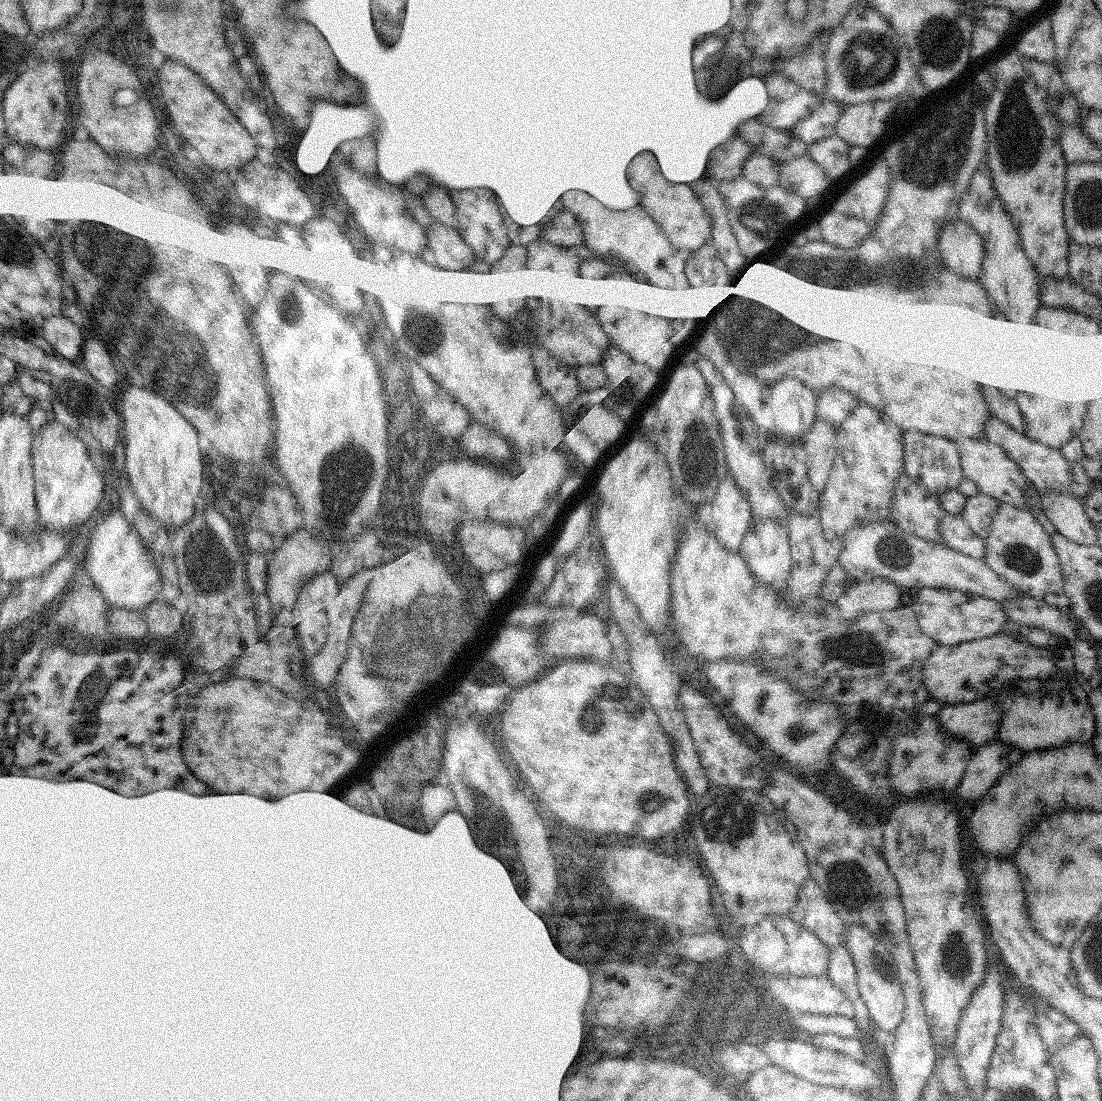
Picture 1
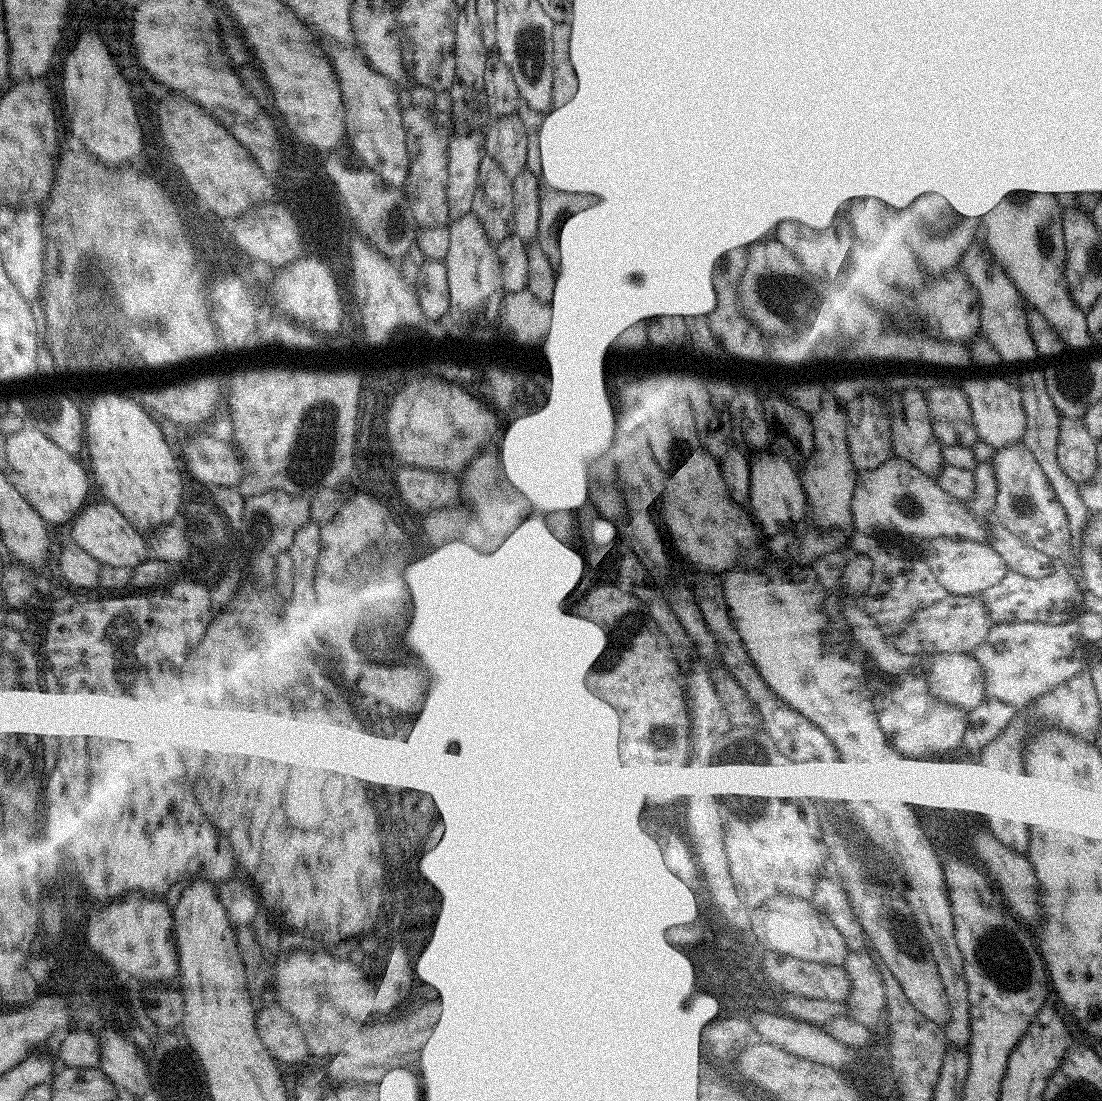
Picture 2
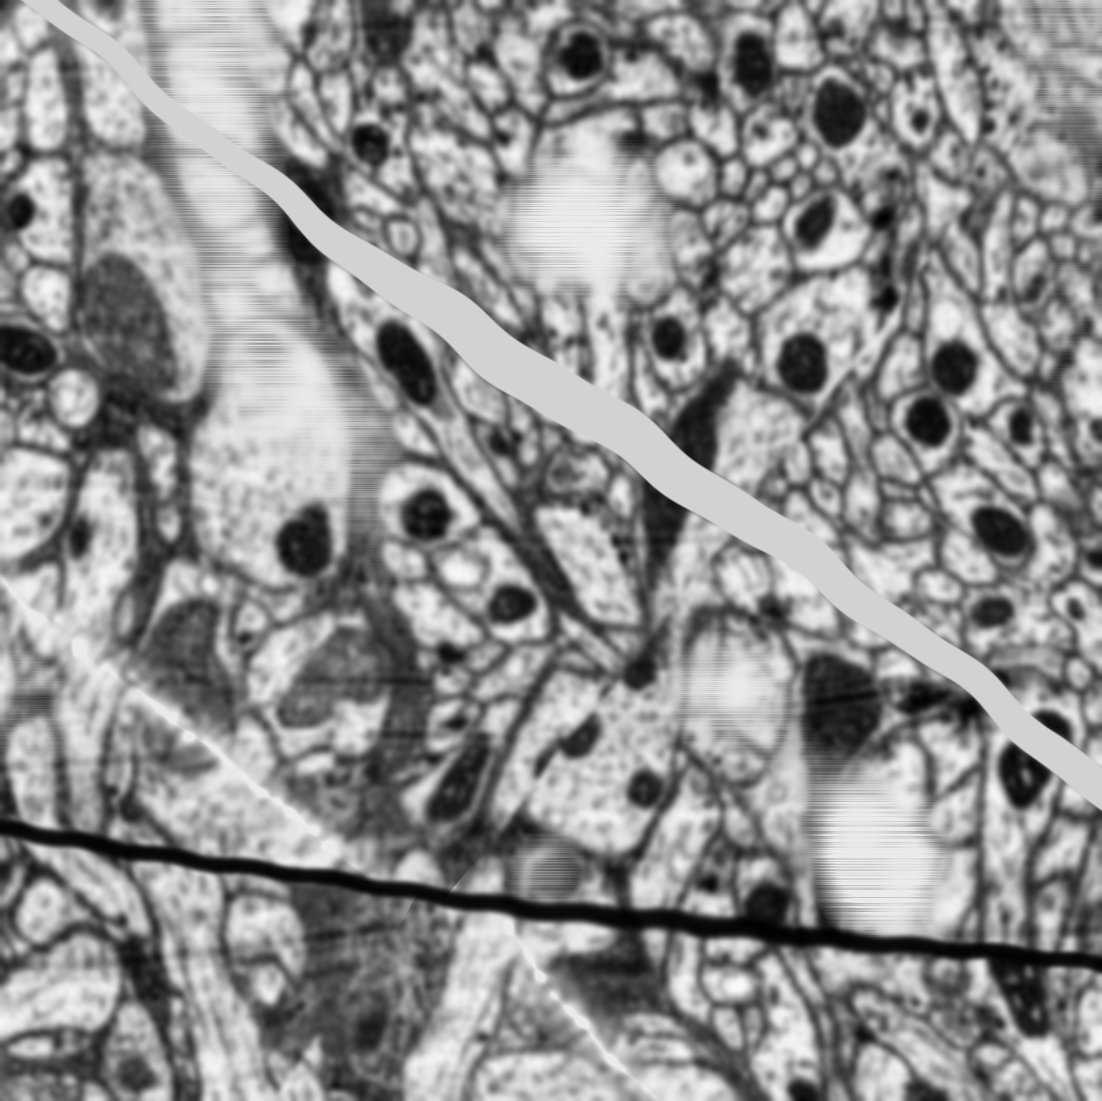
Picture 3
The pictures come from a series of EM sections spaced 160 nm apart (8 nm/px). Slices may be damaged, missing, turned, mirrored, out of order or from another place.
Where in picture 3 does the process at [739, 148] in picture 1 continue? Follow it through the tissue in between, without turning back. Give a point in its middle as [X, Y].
[684, 171]

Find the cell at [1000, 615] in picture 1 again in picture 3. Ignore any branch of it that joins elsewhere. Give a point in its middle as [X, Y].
[936, 585]

